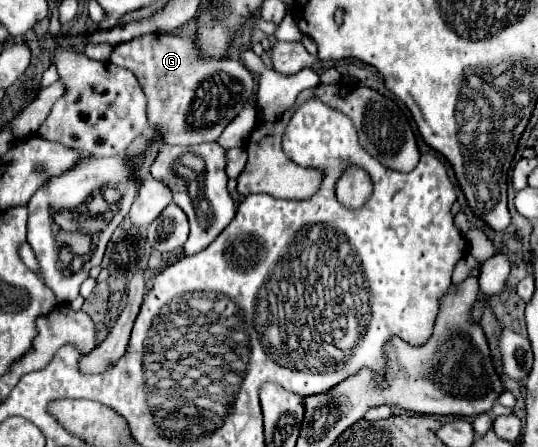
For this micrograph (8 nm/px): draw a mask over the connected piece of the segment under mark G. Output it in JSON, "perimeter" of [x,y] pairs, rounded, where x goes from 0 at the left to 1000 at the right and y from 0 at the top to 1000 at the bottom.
{"perimeter":[[[273,76],[273,81],[258,81],[258,85],[247,85],[247,89],[240,89],[240,94],[217,98],[217,103],[210,107],[210,116],[206,116],[206,139],[210,139],[214,148],[240,152],[240,157],[255,170],[255,179],[258,179],[258,188],[262,188],[273,224],[277,224],[277,233],[273,233],[277,277],[281,277],[281,286],[284,286],[292,300],[303,304],[303,318],[307,318],[307,322],[359,327],[359,322],[377,322],[377,318],[400,318],[400,313],[411,304],[411,295],[418,291],[418,282],[452,246],[455,233],[463,233],[467,215],[474,210],[474,174],[470,174],[470,161],[463,161],[452,139],[441,139],[441,134],[429,134],[429,130],[422,130],[422,134],[392,134],[392,130],[381,130],[381,125],[374,125],[374,116],[362,107],[362,98],[359,98],[355,85],[336,85],[336,81],[322,81],[322,76]]]}

